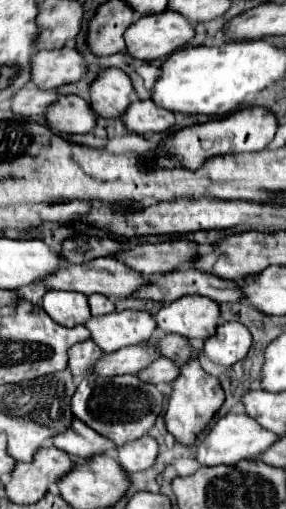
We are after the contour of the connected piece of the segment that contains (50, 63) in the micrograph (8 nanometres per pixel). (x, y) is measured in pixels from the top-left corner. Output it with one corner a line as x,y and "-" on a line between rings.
63,47
55,51
37,51
31,57
31,83
39,89
57,89
75,83
85,75
85,59
73,49

